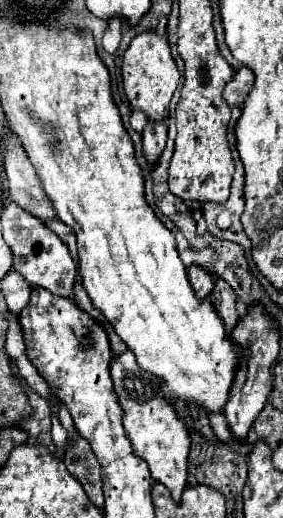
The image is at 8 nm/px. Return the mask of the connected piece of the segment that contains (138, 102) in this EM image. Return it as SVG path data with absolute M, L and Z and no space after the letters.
M146 30L138 34L128 46L122 62L122 78L128 102L132 108L146 112L150 120L162 120L168 116L170 98L180 82L180 72L170 52L170 42L166 34L158 34L156 30Z

